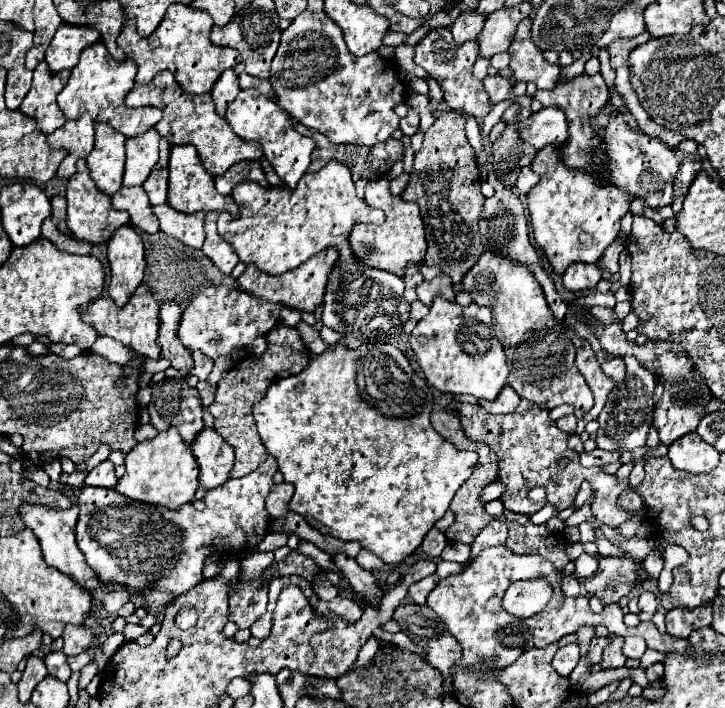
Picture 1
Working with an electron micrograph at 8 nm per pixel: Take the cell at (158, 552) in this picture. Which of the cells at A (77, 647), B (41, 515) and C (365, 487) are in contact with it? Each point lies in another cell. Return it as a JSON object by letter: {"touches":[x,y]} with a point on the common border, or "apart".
{"A":"apart","B":{"touches":[80,548]},"C":{"touches":[274,459]}}

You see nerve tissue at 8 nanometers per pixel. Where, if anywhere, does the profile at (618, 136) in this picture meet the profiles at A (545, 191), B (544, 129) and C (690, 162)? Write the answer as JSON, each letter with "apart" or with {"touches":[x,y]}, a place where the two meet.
{"A":{"touches":[619,188]},"B":"apart","C":{"touches":[674,180]}}

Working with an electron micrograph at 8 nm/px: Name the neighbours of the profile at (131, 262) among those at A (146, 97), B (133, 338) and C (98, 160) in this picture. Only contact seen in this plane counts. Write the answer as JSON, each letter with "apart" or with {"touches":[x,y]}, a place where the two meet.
{"A":"apart","B":{"touches":[127,301]},"C":"apart"}

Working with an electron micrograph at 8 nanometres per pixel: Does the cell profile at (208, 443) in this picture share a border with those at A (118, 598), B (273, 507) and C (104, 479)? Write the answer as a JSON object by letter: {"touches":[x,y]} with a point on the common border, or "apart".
{"A":"apart","B":"apart","C":"apart"}

